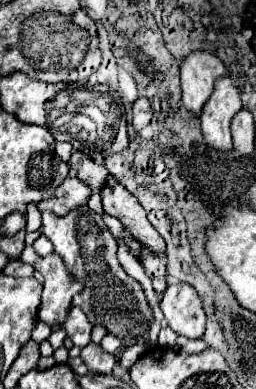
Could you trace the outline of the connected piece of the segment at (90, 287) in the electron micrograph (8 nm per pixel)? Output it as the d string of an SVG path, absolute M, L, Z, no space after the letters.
M88 206L76 208L68 212L68 216L52 216L50 212L44 212L42 234L54 244L54 252L64 260L66 270L84 284L84 290L72 298L72 304L78 306L94 326L104 326L108 334L120 340L140 338L142 342L148 342L154 312L140 282L130 278L120 266L116 258L116 240L106 228L102 216Z

